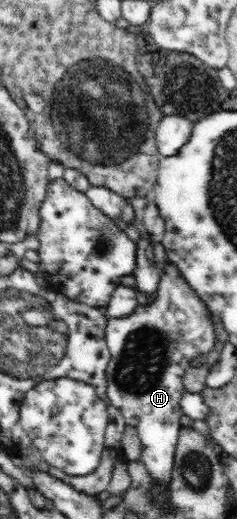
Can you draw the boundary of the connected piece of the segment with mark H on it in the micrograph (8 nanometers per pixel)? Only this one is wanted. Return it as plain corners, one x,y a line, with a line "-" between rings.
168,262
163,268
154,301
136,307
128,316
109,317
105,326
105,339
111,354
108,366
104,368
106,395
112,404
120,409
127,425
138,432
142,444
141,461
160,487
170,482
177,443
183,430
180,417
184,413
180,402
186,390
182,385
182,377
188,368
192,368
194,358
206,356
214,350
214,344
218,343
214,336
214,323
208,318
208,311
206,303
188,286
176,266

